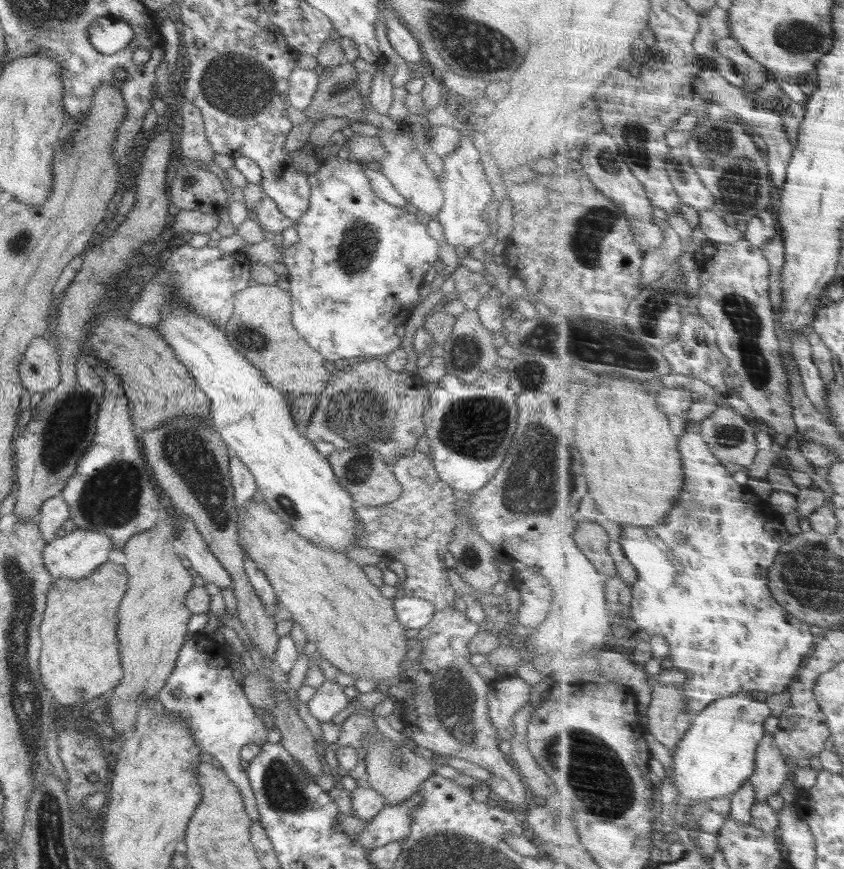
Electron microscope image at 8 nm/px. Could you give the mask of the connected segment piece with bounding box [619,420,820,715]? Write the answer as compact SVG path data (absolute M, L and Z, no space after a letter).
M695 421L687 422L686 433L679 440L679 449L683 453L683 461L686 472L686 484L684 484L684 496L680 496L680 504L676 504L676 512L670 512L668 520L664 524L652 528L636 528L636 526L624 526L622 530L622 543L628 559L638 570L639 580L632 585L633 601L631 618L641 626L641 629L648 632L652 638L666 637L669 645L672 646L672 662L674 667L685 670L688 675L688 682L680 686L684 688L684 693L688 694L688 709L692 714L700 714L706 710L710 704L716 703L716 700L726 699L728 696L734 696L740 693L752 693L754 691L765 692L769 695L780 694L789 690L790 686L796 680L808 657L813 653L820 637L814 636L812 626L801 619L795 617L788 609L782 610L770 590L770 582L782 582L782 590L786 590L781 571L786 555L784 554L784 544L790 542L791 534L788 528L783 525L783 515L772 506L768 500L764 500L754 493L748 485L742 485L734 479L732 469L728 464L721 461L715 455L713 448L704 439L704 433L701 431L701 423Z

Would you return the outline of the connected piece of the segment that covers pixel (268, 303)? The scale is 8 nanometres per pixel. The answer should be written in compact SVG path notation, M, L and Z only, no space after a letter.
M257 283L235 294L232 316L222 330L228 342L258 370L262 370L270 384L284 384L286 388L292 388L292 394L304 392L304 395L320 395L328 380L328 370L324 368L326 360L300 336L291 318L289 291L276 284Z

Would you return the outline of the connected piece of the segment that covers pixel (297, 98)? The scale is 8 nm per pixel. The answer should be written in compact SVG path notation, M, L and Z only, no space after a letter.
M296 66L289 77L289 104L296 110L308 111L320 79L318 70L310 71Z

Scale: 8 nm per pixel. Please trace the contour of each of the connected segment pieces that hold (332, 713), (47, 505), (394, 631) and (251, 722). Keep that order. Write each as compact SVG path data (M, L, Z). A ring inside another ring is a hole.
M336 679L326 680L308 702L310 714L319 722L330 722L340 719L349 711L351 703L342 691Z
M58 494L42 503L38 514L38 528L46 543L54 540L60 533L60 527L71 518L69 506Z
M252 499L243 509L238 509L237 513L241 551L252 556L252 561L272 586L279 604L292 614L296 623L304 630L307 641L317 646L320 657L332 663L340 673L349 674L356 679L373 678L378 682L393 679L399 684L400 664L405 659L412 660L413 651L406 638L408 629L396 619L394 600L384 597L379 588L369 582L363 568L346 554L318 548L317 544L294 531L264 501Z
M190 633L180 647L173 671L156 699L162 703L169 716L179 718L189 728L202 753L211 754L222 764L226 776L240 791L248 817L252 821L259 821L256 799L247 771L240 765L240 753L244 745L261 747L268 744L267 728L263 719L254 713L254 708L244 696L243 688L234 679L232 672L225 644L202 633ZM174 690L180 692L178 698L173 697Z

